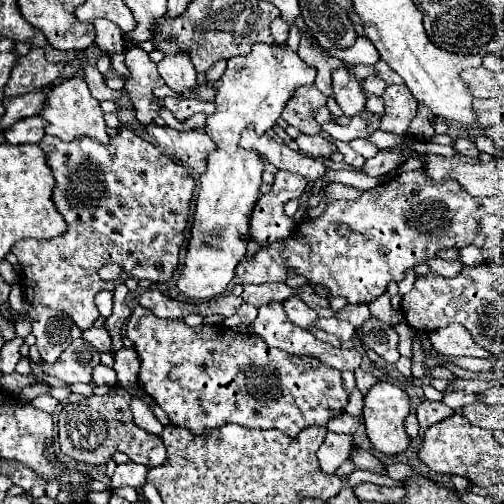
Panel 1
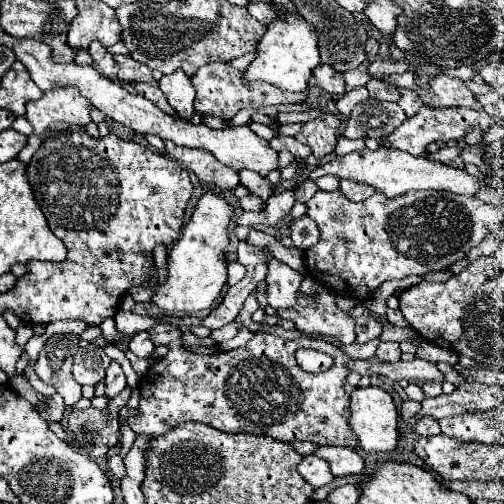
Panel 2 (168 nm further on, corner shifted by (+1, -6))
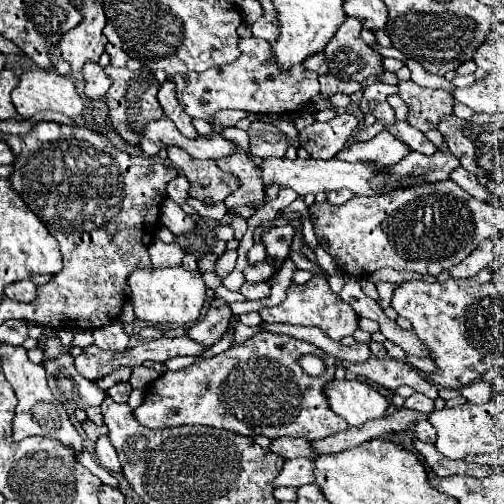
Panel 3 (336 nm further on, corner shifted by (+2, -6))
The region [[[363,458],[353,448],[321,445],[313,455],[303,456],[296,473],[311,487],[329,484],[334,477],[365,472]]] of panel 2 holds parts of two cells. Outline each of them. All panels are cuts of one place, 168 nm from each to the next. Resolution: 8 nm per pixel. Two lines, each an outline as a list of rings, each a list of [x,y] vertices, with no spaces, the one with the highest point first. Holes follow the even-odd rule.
[[[321,445],[313,455],[328,462],[334,477],[362,474],[366,470],[363,458],[353,448]]]
[[[315,455],[303,456],[296,466],[296,473],[311,487],[319,488],[329,484],[334,476],[328,469],[328,462]]]

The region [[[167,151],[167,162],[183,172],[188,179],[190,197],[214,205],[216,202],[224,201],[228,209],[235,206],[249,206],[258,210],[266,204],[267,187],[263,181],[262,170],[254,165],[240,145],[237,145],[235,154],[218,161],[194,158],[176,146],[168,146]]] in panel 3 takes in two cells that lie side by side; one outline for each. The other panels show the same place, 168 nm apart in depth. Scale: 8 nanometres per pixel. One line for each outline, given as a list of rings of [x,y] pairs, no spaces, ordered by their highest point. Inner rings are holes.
[[[237,145],[235,154],[217,161],[221,170],[233,174],[240,181],[238,190],[225,198],[225,206],[230,209],[235,206],[249,206],[258,210],[266,204],[266,190],[260,167]]]
[[[168,146],[167,151],[167,162],[188,179],[190,197],[215,205],[238,190],[238,178],[222,171],[217,161],[194,158],[176,146]]]

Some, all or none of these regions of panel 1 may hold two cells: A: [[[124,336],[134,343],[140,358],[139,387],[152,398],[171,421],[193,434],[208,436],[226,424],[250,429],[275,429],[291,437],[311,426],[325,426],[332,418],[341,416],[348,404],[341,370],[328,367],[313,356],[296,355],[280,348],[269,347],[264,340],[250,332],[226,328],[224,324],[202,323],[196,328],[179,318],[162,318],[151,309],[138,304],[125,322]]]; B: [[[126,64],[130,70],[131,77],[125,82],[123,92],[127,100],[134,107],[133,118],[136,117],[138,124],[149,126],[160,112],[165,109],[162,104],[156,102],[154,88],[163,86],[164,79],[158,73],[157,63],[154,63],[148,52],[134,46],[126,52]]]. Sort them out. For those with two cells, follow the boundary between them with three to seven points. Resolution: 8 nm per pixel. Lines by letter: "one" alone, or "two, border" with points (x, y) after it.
A: one
B: one

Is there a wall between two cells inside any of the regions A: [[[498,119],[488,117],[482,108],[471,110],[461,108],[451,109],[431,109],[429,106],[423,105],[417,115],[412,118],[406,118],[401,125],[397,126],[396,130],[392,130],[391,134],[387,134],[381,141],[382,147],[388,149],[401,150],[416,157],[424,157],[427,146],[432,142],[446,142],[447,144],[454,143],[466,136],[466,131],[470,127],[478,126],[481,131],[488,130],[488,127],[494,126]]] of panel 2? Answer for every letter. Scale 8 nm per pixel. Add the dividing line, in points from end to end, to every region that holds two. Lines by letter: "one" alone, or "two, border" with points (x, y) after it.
A: one

